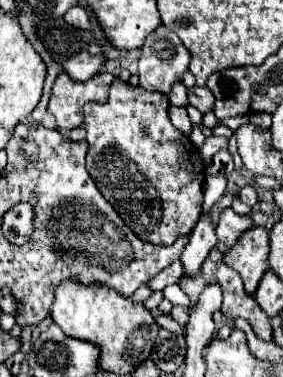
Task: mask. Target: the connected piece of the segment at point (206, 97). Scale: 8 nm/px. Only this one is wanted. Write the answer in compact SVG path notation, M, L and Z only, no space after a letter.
M193 86L189 88L189 104L199 108L203 114L211 112L215 106L215 96L211 94L209 88L201 88L201 86Z

